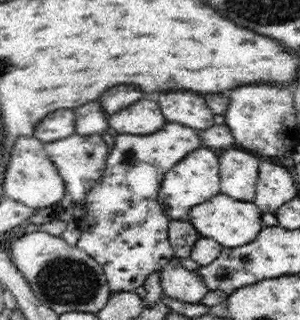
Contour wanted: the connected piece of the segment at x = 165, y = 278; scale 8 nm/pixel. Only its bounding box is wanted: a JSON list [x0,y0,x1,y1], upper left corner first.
[160,255,209,303]

